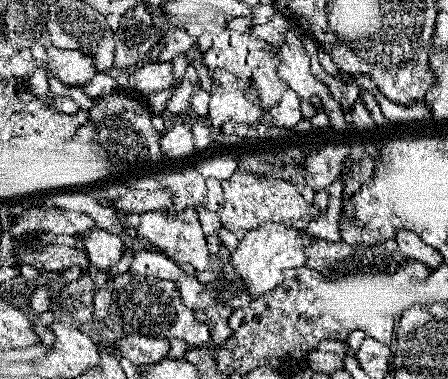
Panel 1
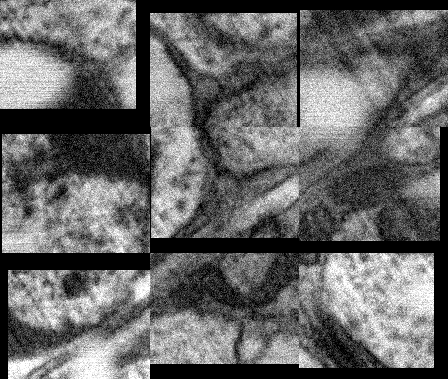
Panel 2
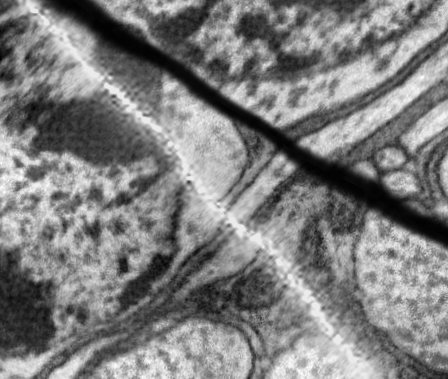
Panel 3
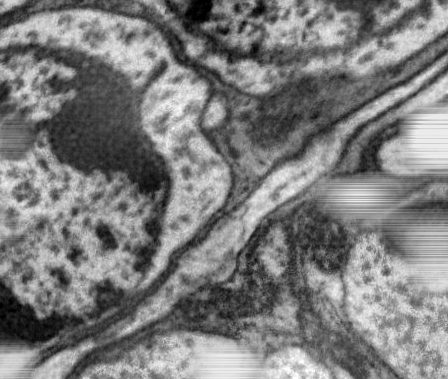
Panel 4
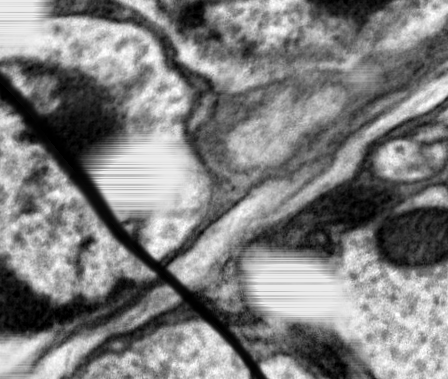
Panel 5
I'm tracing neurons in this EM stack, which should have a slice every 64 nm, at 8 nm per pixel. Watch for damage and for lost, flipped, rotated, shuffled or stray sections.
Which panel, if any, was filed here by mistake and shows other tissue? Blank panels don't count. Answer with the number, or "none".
1

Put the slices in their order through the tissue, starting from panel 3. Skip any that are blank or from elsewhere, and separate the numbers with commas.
3, 4, 5, 2

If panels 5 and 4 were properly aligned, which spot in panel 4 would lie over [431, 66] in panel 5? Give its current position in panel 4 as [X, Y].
[437, 61]

